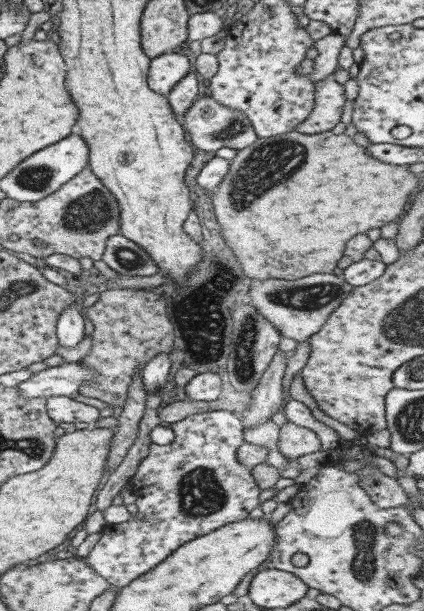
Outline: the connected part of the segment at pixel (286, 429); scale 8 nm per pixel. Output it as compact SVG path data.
M288 421L280 427L278 450L281 450L290 463L294 463L301 455L321 450L321 441L311 429Z

